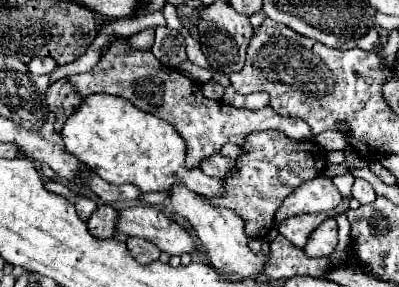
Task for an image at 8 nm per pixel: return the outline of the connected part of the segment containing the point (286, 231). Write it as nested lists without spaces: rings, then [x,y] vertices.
[[[351,196],[340,203],[340,207],[336,211],[330,211],[330,213],[318,213],[318,215],[296,215],[296,217],[290,217],[290,219],[284,219],[280,225],[278,225],[278,233],[282,233],[292,245],[296,247],[304,247],[310,233],[326,219],[326,217],[334,217],[336,213],[340,211],[346,211],[349,209],[349,202]]]

